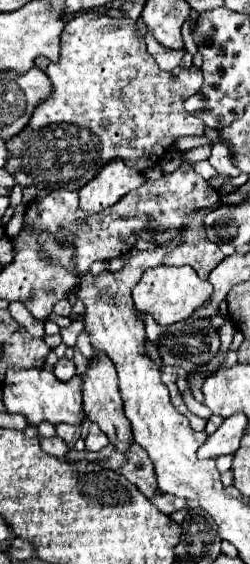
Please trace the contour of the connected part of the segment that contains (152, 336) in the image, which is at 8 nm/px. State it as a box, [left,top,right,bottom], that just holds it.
[137,312,165,344]

